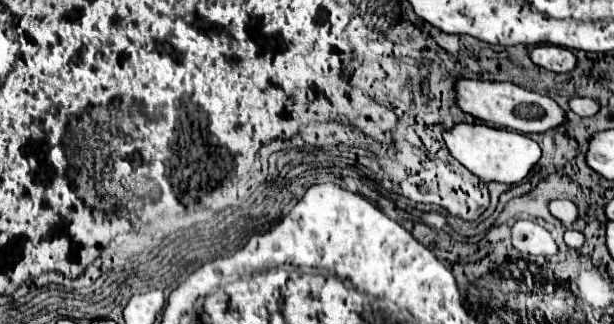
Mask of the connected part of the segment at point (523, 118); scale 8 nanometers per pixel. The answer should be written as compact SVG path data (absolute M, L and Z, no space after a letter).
M457 78L455 102L463 112L471 114L473 118L479 118L483 122L493 122L497 126L517 130L523 134L533 134L533 132L541 134L565 122L563 110L549 96L541 96L537 92L525 90L513 82L487 82L487 80Z

